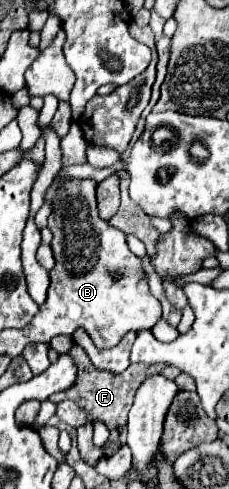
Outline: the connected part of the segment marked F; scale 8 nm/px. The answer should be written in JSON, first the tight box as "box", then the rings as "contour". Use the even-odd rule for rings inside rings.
{"box":[50,346,168,430],"contour":[[[72,346],[70,350],[70,358],[78,364],[78,374],[76,374],[76,382],[64,390],[58,392],[54,396],[50,396],[52,402],[62,402],[62,400],[74,400],[76,404],[80,404],[80,408],[86,410],[86,414],[90,414],[94,420],[102,420],[110,430],[116,430],[120,426],[126,424],[128,418],[128,410],[132,406],[134,394],[140,388],[140,384],[154,374],[160,374],[168,364],[130,364],[122,374],[112,374],[112,372],[104,372],[104,370],[96,370],[92,368],[86,352],[80,346]]]}

